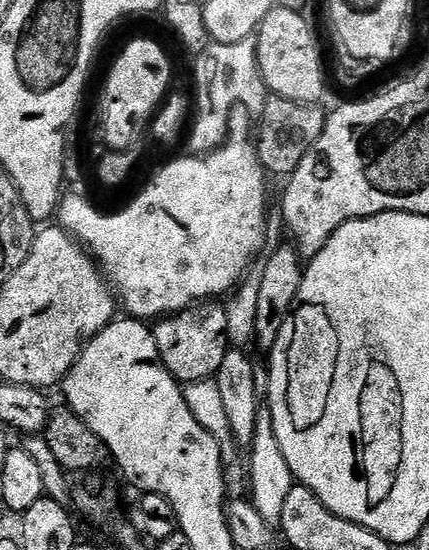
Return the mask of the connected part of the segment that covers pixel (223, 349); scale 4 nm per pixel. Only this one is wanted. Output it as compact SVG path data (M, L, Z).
M202 302L184 308L176 316L162 318L152 325L155 346L161 355L161 365L184 386L216 377L223 358L230 351L229 316L217 302Z

